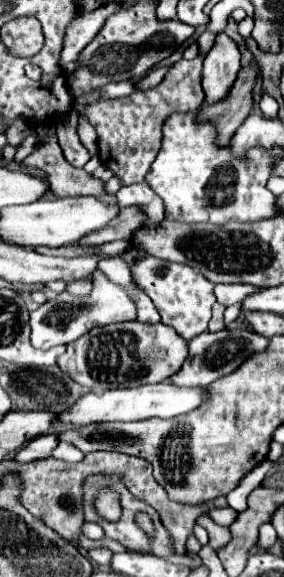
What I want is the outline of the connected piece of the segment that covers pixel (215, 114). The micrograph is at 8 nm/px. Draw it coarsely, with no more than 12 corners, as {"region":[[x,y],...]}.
{"region":[[241,69],[229,97],[203,105],[219,147],[251,113],[255,69]]}

